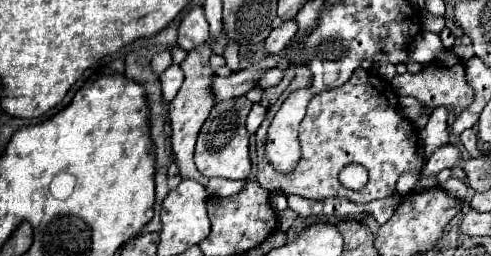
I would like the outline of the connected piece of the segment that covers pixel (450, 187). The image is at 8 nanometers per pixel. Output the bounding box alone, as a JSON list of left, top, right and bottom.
[441,179,467,199]

